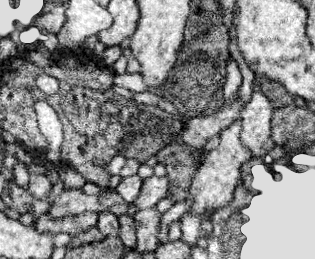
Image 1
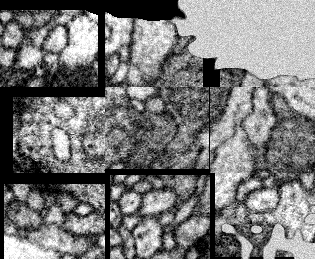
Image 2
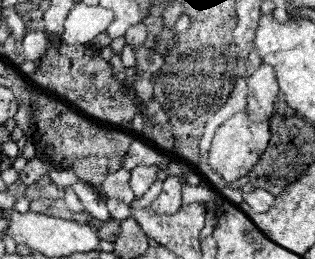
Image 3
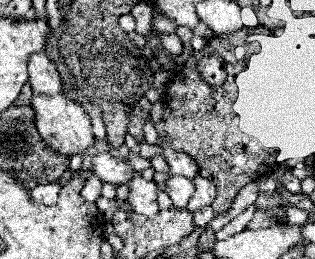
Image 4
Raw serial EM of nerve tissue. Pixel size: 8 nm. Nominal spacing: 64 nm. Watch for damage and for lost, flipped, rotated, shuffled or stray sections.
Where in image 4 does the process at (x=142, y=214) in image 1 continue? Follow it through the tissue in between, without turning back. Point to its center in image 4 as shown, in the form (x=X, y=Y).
(x=142, y=195)

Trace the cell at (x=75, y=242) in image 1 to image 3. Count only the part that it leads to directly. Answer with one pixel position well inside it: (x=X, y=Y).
(x=109, y=231)

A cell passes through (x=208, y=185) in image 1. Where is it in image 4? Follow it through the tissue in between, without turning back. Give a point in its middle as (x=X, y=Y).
(x=64, y=128)

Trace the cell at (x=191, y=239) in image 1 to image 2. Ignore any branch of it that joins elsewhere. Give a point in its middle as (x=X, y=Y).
(x=195, y=228)

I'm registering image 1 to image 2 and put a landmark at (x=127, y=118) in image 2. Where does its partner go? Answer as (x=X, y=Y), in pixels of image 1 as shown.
(x=127, y=110)

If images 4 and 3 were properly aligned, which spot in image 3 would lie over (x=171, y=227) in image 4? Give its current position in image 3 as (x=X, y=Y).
(x=149, y=217)

